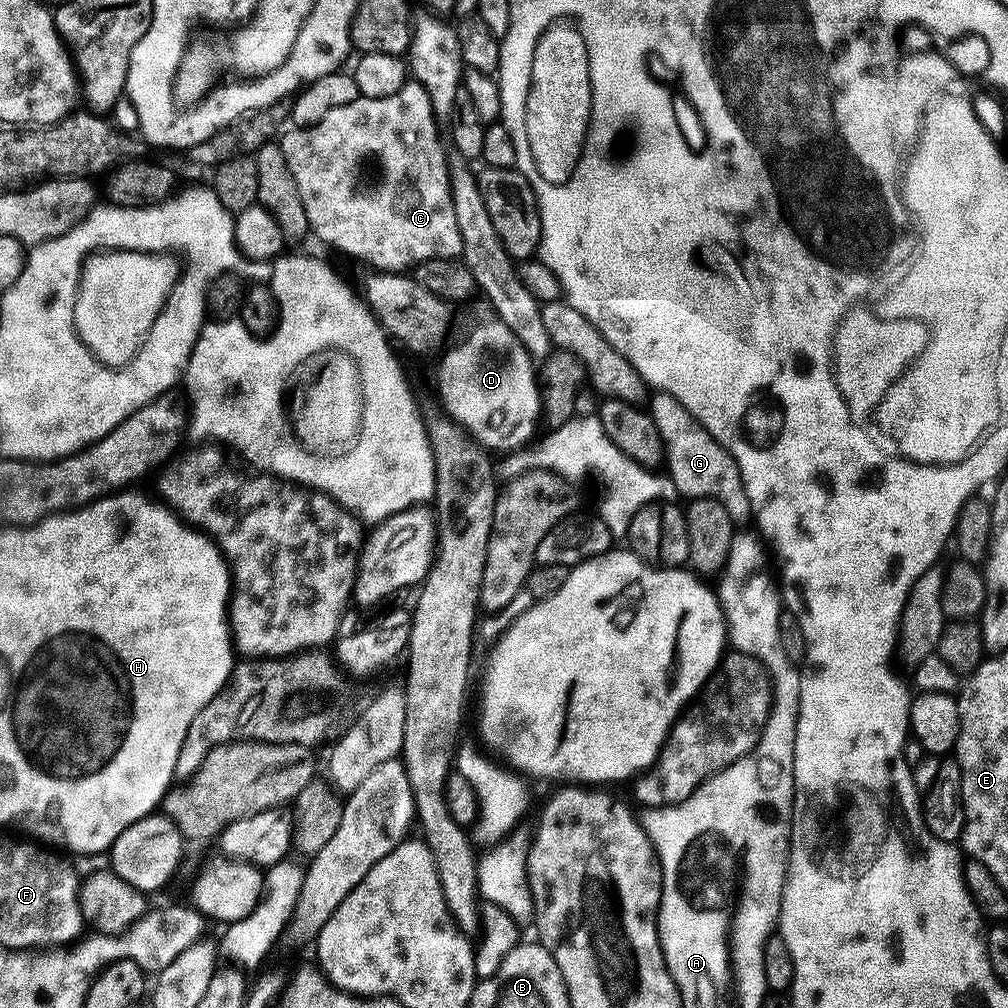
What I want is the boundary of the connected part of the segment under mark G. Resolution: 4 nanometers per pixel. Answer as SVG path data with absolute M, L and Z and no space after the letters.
M656 392L653 397L650 415L664 443L666 472L677 493L687 498L711 496L726 506L726 514L730 514L733 525L747 525L744 523L753 519L752 507L732 455L692 417L678 398L665 392Z

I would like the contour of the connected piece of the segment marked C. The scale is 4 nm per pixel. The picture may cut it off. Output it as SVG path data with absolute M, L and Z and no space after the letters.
M405 82L386 98L361 98L350 102L350 106L338 106L309 128L289 127L278 143L298 186L311 235L392 274L434 258L459 257L462 234L458 234L450 198L446 148L440 145L436 127L430 98L415 82Z

